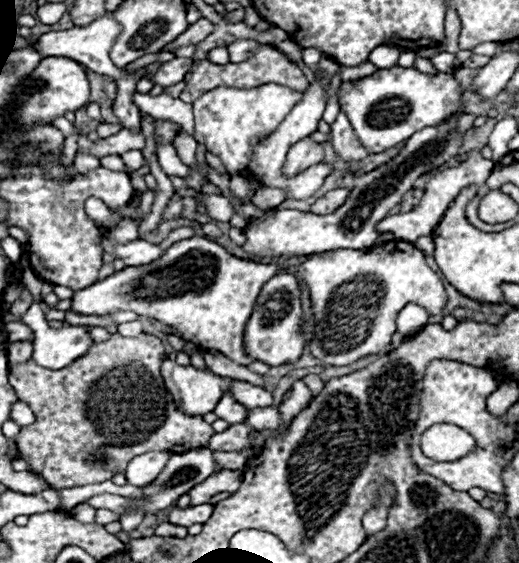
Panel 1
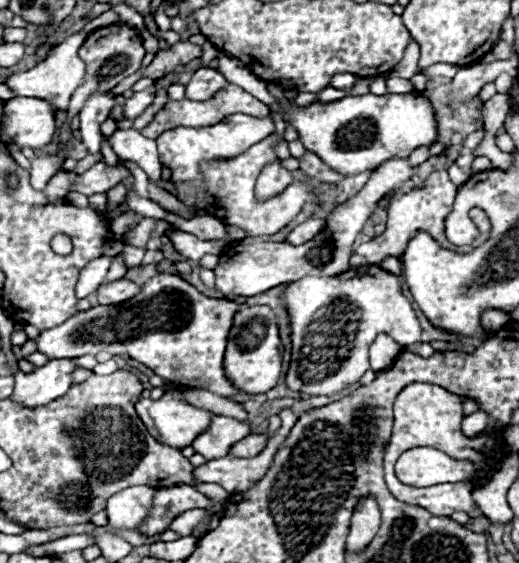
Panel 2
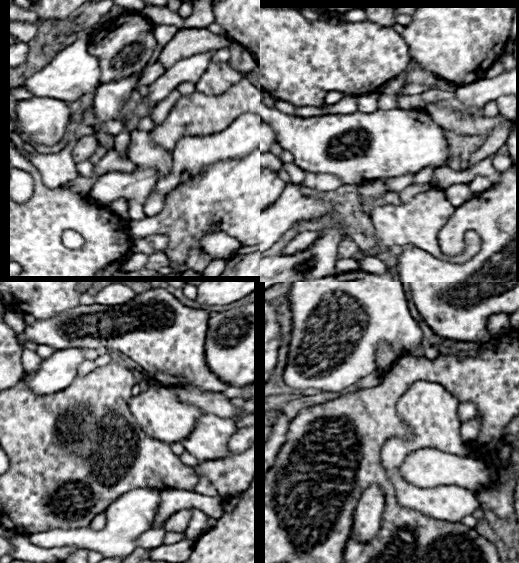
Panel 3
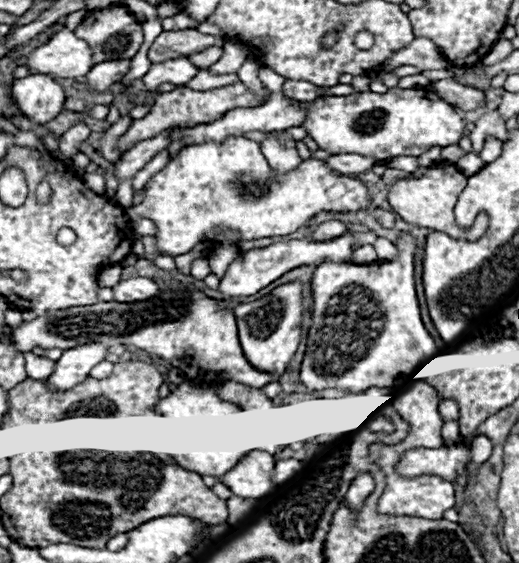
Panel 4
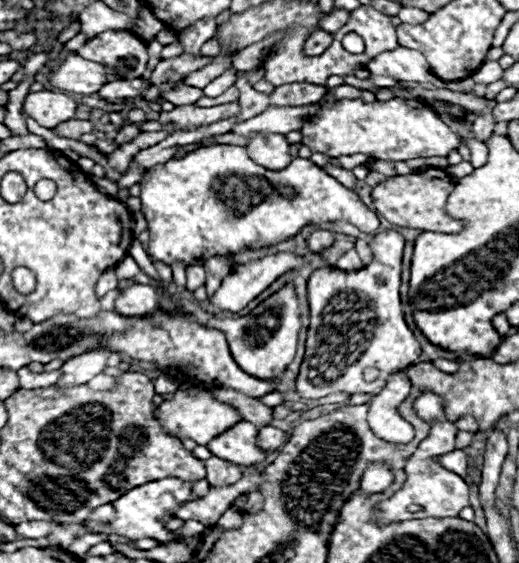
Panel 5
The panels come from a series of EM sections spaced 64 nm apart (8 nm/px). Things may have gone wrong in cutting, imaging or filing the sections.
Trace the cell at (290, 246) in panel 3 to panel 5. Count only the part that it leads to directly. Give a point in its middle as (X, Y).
(316, 243)

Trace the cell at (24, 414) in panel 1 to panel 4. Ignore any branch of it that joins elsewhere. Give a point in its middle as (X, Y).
(2, 486)

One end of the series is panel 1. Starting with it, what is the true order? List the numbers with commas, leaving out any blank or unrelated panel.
1, 2, 3, 4, 5

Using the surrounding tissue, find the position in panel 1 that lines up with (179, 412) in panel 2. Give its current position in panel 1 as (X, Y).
(204, 378)

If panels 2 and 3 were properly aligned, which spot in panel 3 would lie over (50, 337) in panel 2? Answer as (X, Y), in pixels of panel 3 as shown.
(51, 328)

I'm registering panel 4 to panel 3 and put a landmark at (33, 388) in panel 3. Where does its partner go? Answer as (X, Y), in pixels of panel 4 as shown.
(36, 389)

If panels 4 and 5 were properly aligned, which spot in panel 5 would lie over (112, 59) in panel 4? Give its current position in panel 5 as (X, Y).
(117, 81)

